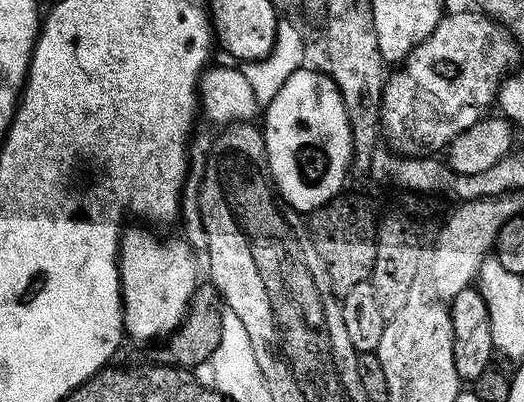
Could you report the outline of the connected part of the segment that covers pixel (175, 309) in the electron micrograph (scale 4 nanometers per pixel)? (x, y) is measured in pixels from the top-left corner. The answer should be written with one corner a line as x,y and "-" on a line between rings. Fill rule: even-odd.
139,226
124,229
119,240
119,289
123,296
123,328
128,339
151,344
178,329
201,282
201,262
195,258
198,258
196,251
182,237
158,238

